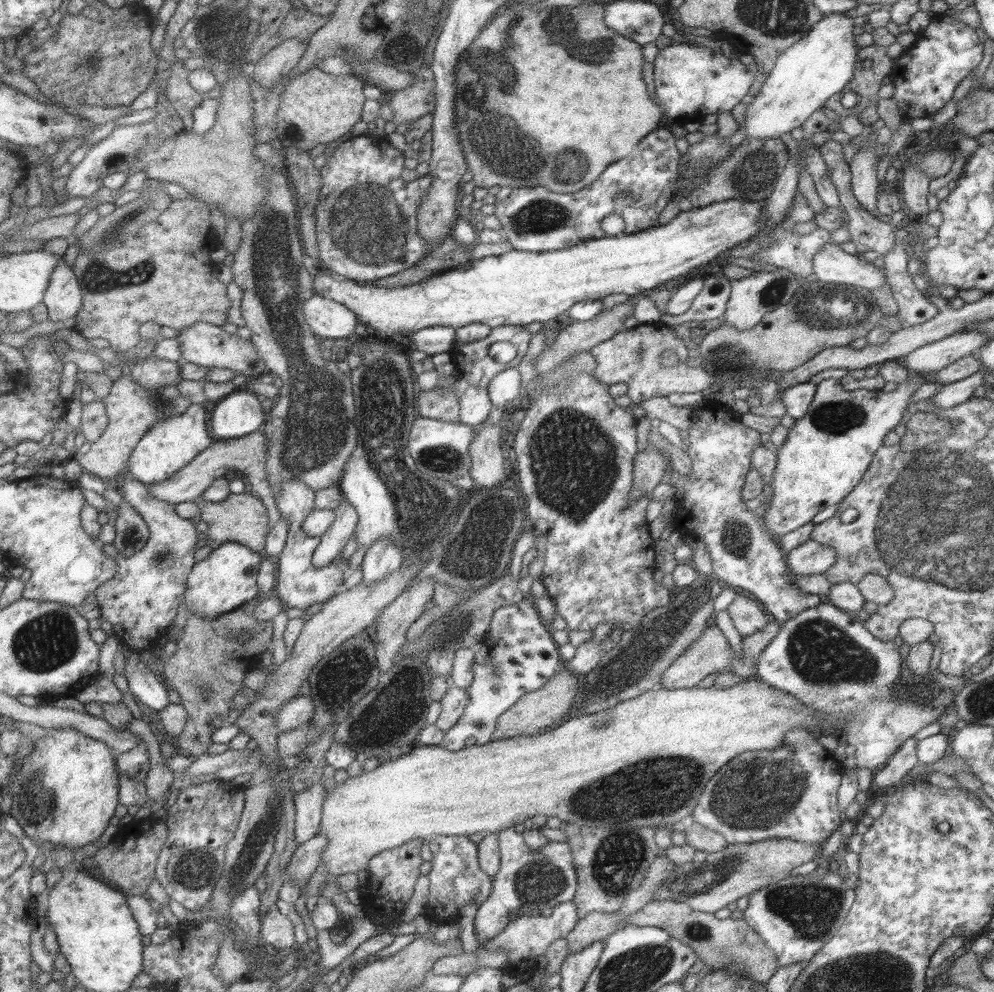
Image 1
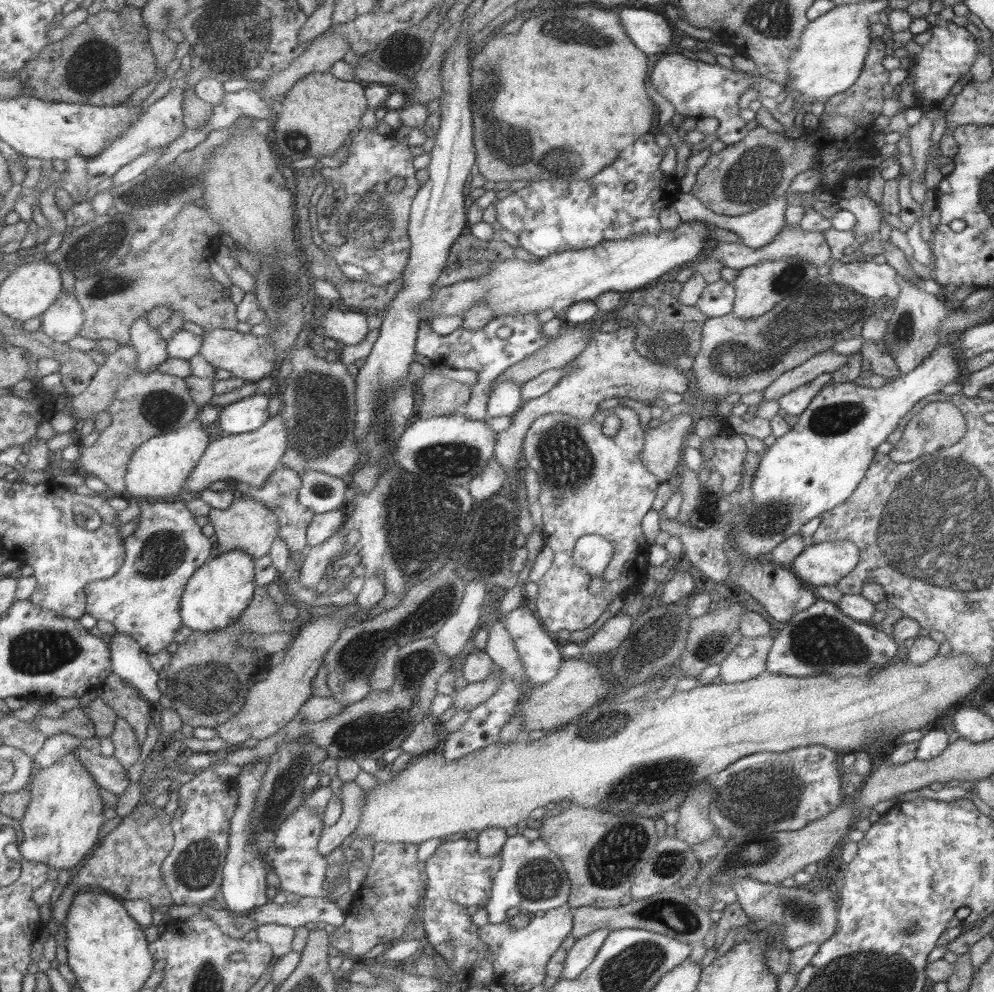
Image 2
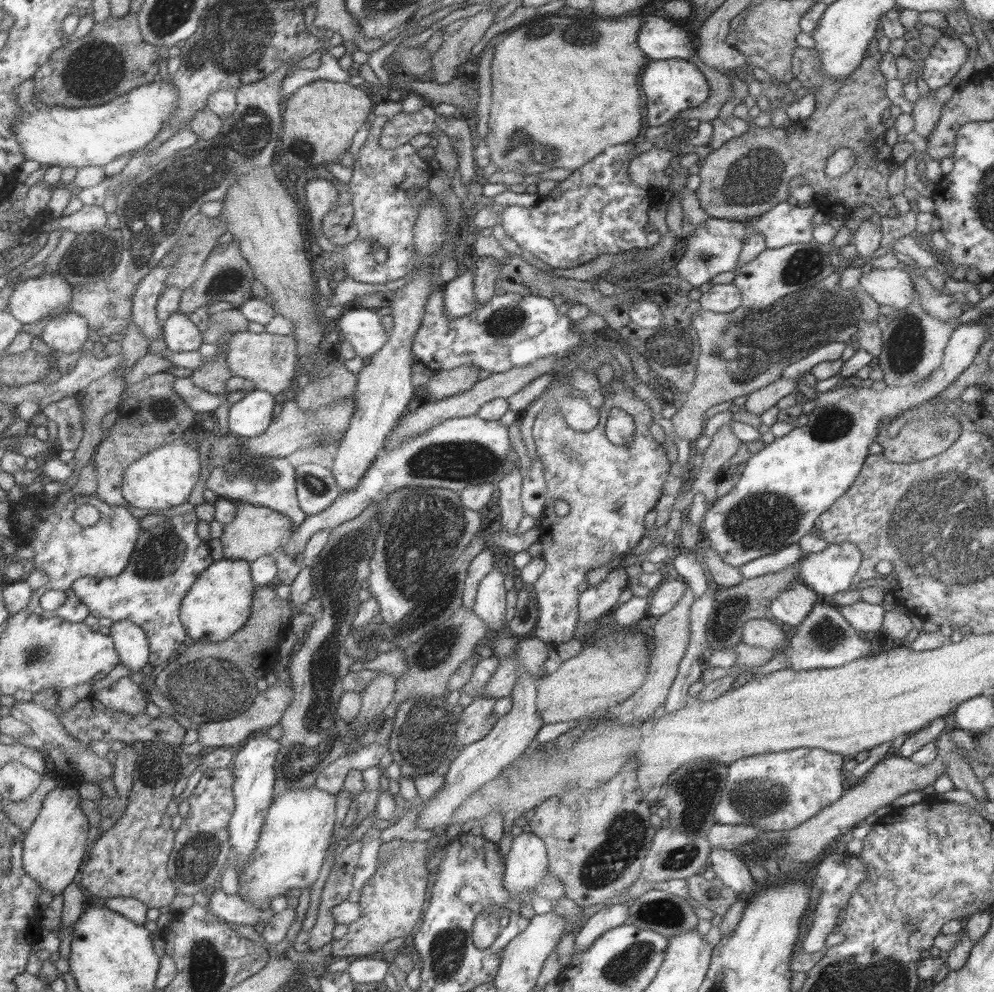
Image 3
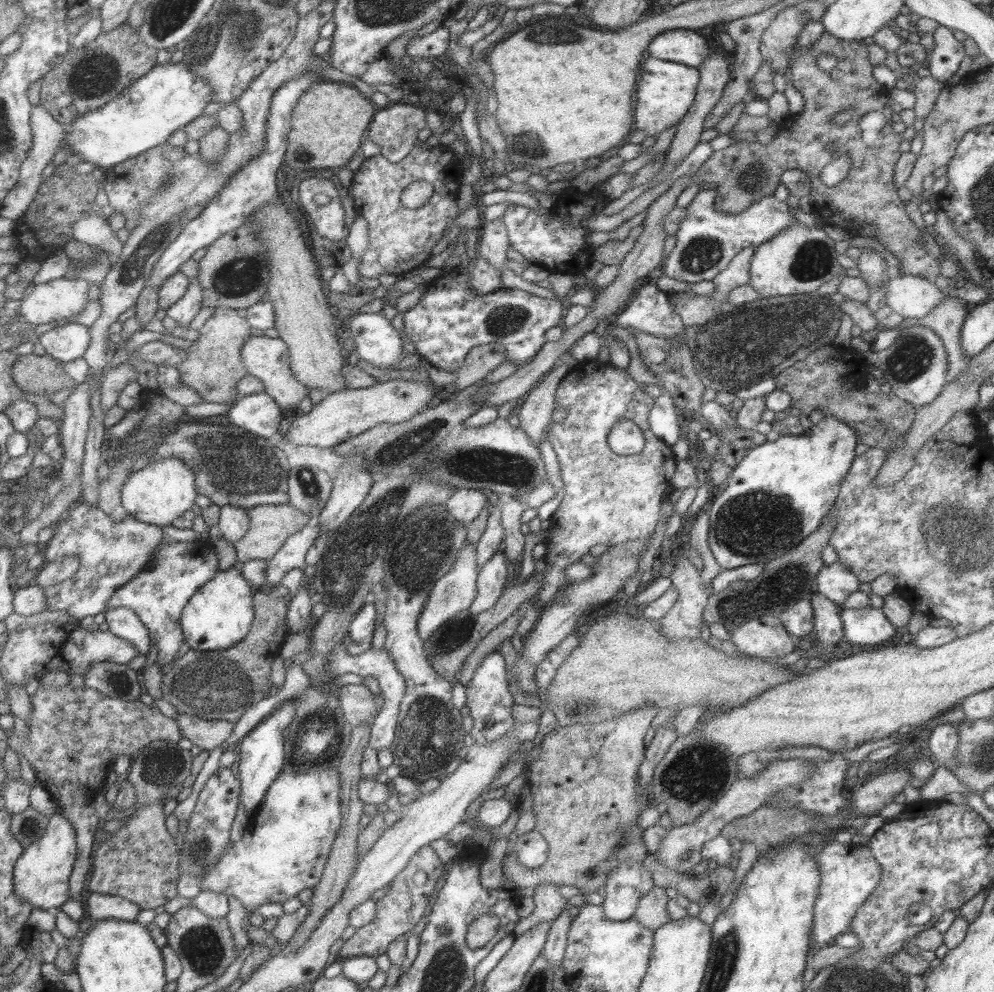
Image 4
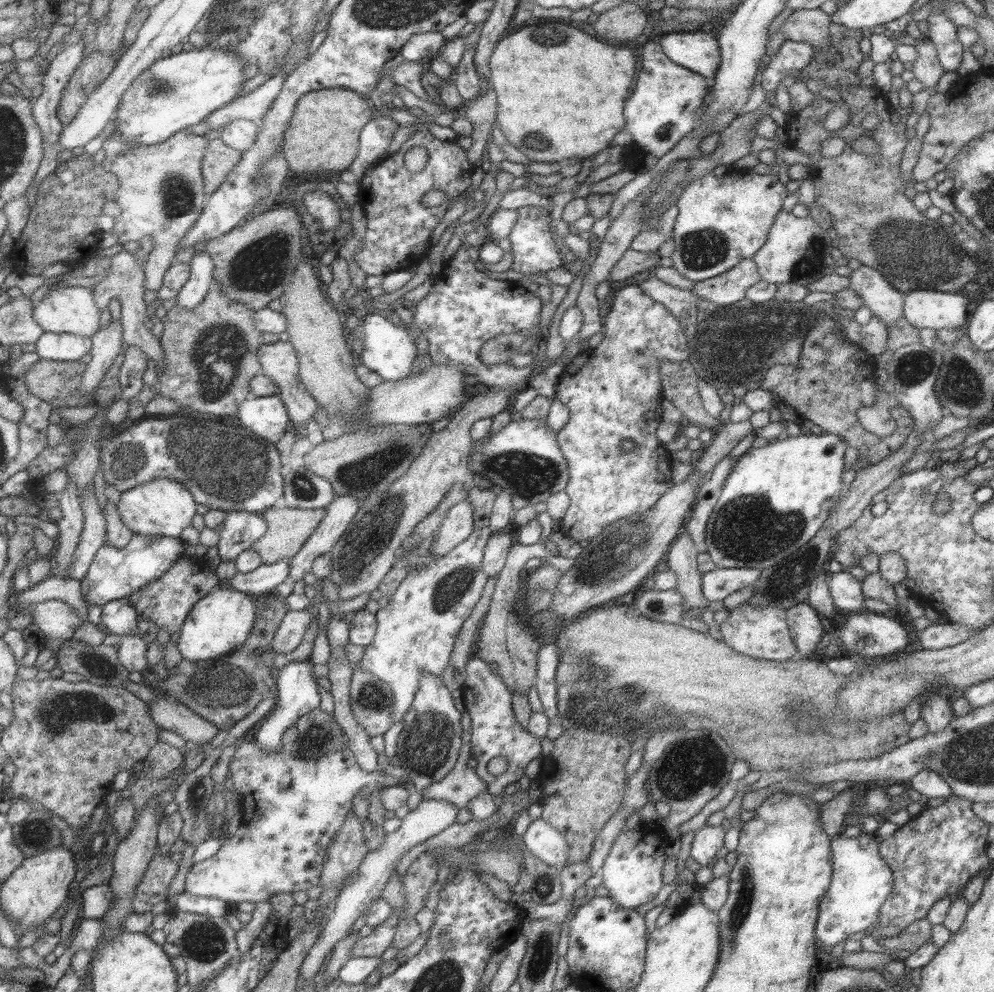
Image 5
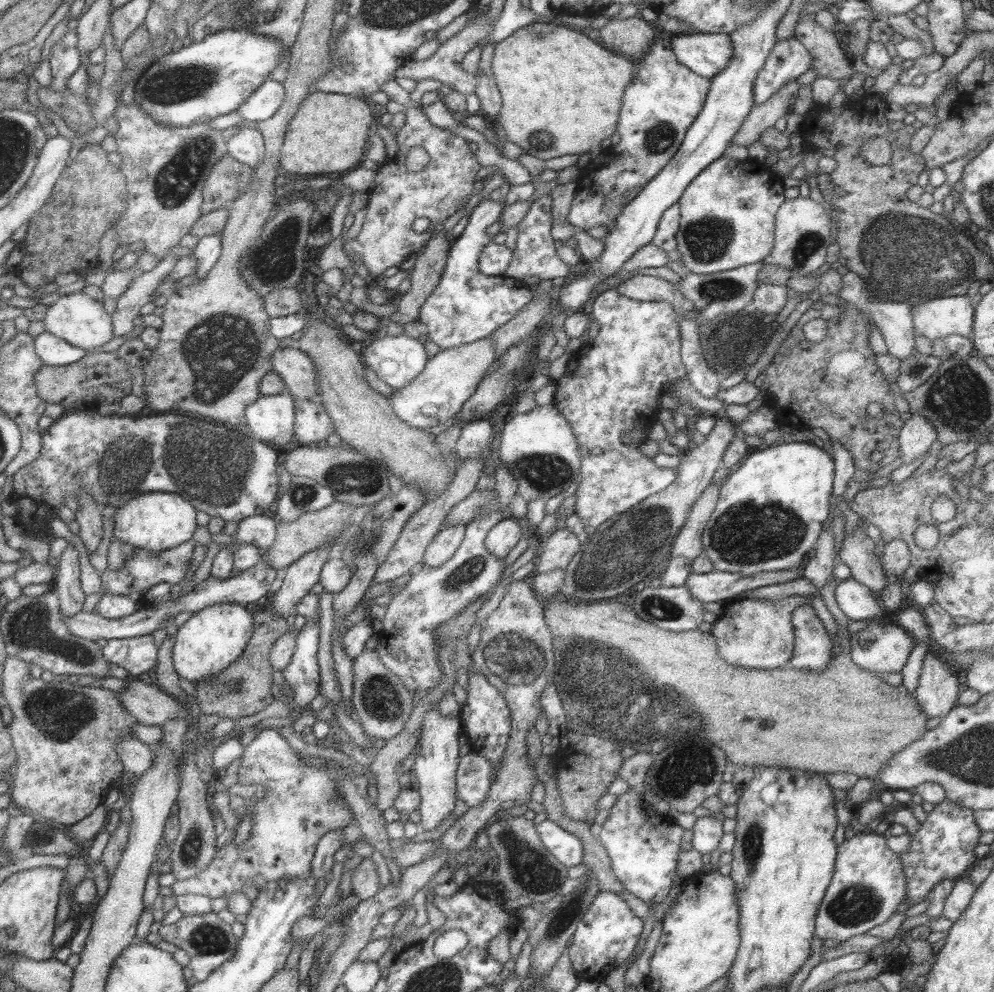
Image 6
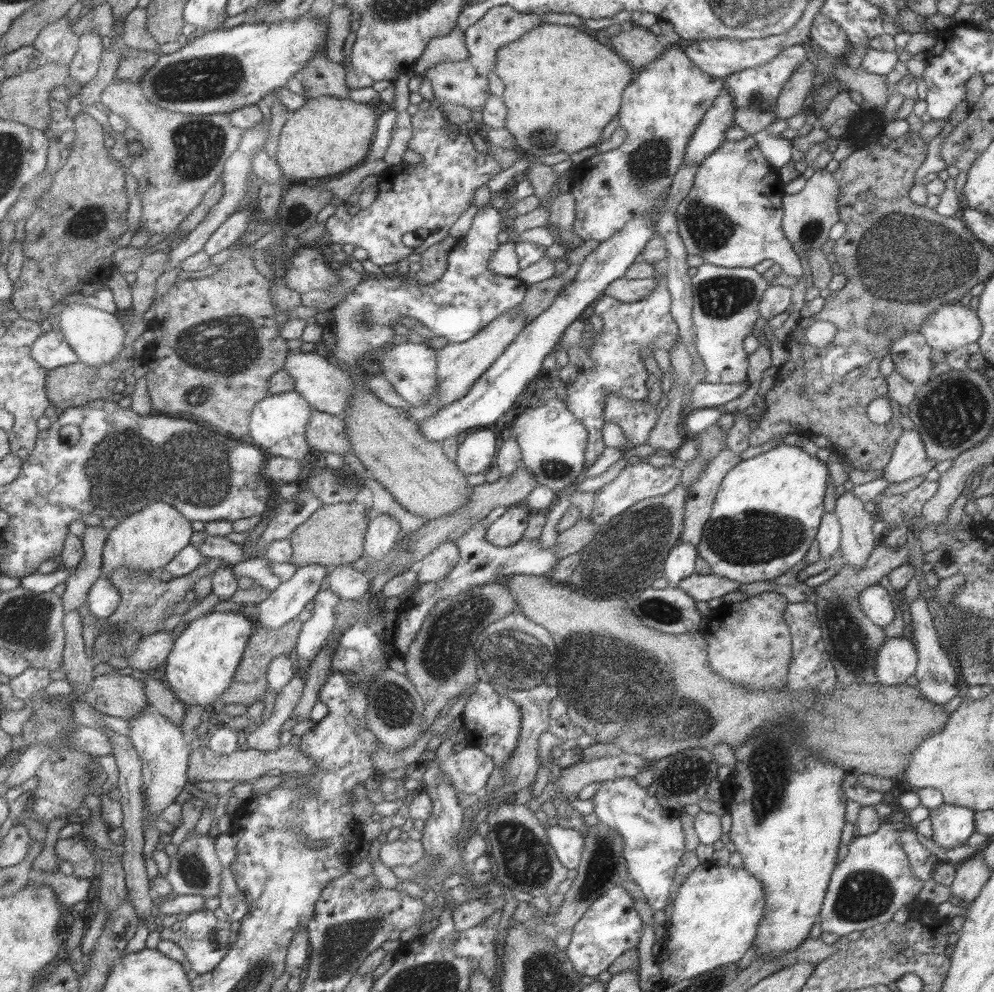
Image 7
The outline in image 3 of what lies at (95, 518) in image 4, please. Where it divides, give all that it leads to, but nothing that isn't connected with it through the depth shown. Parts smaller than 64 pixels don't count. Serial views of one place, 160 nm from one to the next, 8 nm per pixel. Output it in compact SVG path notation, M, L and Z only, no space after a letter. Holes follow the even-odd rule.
M95 494L74 495L67 505L58 514L45 516L45 504L37 504L35 496L23 496L20 502L12 503L11 514L9 514L8 521L13 527L12 532L22 542L17 546L31 547L34 556L34 569L41 570L43 574L47 574L49 582L45 586L37 588L32 591L30 602L27 603L26 609L33 614L47 617L59 617L66 622L79 623L90 614L87 606L83 604L75 596L72 591L72 582L83 576L91 576L97 579L113 579L119 575L125 567L135 541L142 532L139 527L137 519L131 516L131 512L122 506L111 506L99 500ZM81 505L91 505L97 508L101 514L99 520L93 526L79 526L73 520L73 512ZM37 506L37 510L36 510ZM38 513L36 518L33 514ZM47 590L62 590L66 595L64 603L55 610L44 610L39 607L39 596Z

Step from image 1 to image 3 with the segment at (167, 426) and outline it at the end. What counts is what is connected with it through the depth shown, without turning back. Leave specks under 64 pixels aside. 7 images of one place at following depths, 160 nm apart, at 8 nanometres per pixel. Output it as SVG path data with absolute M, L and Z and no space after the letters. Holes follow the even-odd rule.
M180 437L173 442L156 446L147 454L143 454L139 460L132 462L125 469L120 485L124 503L148 510L151 514L155 510L167 510L187 502L201 470L198 445L194 439L187 440Z

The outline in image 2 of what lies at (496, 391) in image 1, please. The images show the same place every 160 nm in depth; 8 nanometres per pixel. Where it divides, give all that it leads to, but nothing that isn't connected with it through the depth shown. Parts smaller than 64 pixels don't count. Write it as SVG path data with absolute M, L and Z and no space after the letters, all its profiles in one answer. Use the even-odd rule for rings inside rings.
M506 380L500 382L487 395L486 413L493 418L497 418L497 416L511 417L522 403L520 387L510 380Z

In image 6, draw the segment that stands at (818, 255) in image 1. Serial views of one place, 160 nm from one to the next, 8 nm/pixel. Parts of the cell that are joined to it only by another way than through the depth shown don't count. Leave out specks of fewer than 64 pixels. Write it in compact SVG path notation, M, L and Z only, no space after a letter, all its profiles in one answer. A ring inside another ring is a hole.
M967 296L938 297L911 306L915 334L930 341L950 334L969 337L972 332L974 308Z

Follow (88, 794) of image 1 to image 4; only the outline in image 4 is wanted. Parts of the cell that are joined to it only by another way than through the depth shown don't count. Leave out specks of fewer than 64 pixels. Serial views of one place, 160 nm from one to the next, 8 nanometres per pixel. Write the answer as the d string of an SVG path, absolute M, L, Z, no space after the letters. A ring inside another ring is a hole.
M54 806L47 816L44 831L23 849L12 870L14 895L32 908L41 910L60 907L70 897L68 880L77 852L75 831L69 821Z

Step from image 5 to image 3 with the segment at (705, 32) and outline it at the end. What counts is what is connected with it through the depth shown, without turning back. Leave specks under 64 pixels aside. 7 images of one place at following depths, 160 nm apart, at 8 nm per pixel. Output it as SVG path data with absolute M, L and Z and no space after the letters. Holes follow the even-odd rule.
M645 16L637 33L637 46L649 61L677 58L689 60L695 55L689 32L669 17Z

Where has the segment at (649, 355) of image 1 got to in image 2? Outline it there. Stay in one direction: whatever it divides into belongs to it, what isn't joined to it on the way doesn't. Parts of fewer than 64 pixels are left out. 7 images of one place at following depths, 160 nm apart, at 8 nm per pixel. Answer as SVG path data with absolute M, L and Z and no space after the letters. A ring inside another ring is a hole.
M629 322L619 326L613 332L595 329L583 350L566 366L571 367L568 375L562 376L551 390L537 398L526 400L511 416L507 429L496 432L494 459L501 465L504 474L514 467L522 467L522 440L529 425L540 416L553 412L574 416L577 420L588 420L594 416L599 401L615 396L627 396L646 404L653 402L658 392L669 390L677 394L688 394L691 387L689 373L685 374L672 366L653 364L643 358L633 347L635 323Z

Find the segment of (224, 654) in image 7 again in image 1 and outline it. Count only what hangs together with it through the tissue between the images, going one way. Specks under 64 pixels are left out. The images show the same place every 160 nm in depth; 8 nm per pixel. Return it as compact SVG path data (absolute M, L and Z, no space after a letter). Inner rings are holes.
M223 543L211 550L207 558L193 565L187 576L182 599L188 612L205 620L213 620L250 601L259 591L256 580L260 562L259 554L238 543Z

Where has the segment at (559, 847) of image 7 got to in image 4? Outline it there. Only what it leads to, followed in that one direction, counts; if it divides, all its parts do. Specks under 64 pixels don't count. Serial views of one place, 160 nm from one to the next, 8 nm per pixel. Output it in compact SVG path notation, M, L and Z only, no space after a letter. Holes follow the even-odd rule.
M532 830L517 836L512 845L518 861L529 870L541 866L547 860L547 841L537 831Z

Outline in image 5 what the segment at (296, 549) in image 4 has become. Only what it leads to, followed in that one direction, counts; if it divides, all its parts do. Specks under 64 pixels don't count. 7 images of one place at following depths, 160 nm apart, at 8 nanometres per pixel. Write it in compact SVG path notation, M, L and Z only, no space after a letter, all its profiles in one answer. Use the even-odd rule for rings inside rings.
M283 559L273 565L260 565L251 572L237 572L232 578L219 580L218 585L228 586L243 594L265 594L272 592L280 582L287 581L291 559Z

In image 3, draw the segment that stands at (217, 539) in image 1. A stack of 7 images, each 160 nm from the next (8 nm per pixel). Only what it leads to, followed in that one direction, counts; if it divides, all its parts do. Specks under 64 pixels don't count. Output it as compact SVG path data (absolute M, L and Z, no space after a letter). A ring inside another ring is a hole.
M238 502L235 518L233 518L233 521L223 525L223 533L220 537L223 558L239 559L250 564L260 555L272 555L283 544L284 539L289 534L289 529L291 529L291 520L287 516L263 506Z

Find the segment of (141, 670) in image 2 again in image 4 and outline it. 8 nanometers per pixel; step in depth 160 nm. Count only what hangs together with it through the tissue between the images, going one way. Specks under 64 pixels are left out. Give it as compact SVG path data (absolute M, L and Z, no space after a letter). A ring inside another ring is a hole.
M127 607L107 609L104 612L108 630L117 638L133 644L138 654L148 654L151 638L138 616Z

